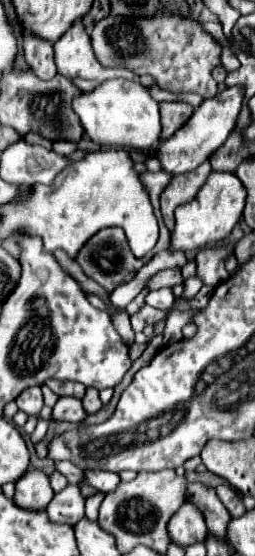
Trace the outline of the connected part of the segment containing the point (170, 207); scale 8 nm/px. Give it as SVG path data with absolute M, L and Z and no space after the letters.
M204 161L198 169L174 177L170 181L170 185L162 191L162 195L160 195L160 211L162 211L164 223L166 223L166 227L170 231L174 231L174 209L178 205L190 201L196 195L198 187L204 185L208 173L210 173L210 163Z

